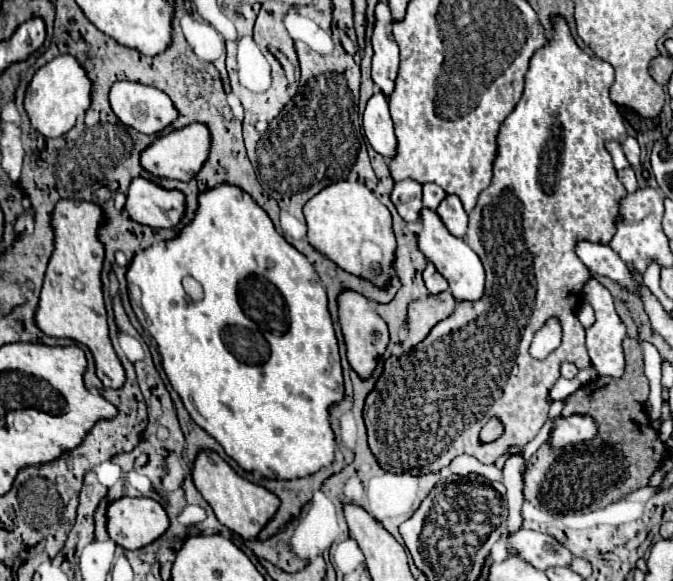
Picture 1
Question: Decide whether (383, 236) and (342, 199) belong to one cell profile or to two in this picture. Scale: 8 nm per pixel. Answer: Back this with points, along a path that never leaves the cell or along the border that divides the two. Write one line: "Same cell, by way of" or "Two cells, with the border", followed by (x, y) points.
Same cell, by way of (364, 220)

